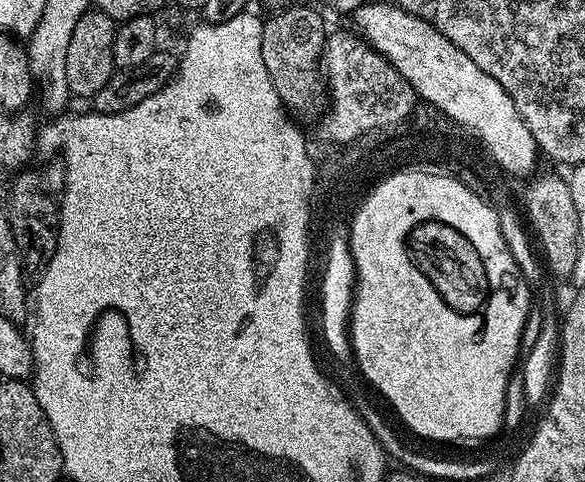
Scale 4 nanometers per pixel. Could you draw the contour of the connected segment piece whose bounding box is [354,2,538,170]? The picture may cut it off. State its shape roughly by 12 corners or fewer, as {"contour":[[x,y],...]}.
{"contour":[[366,2],[355,31],[423,103],[518,170],[538,162],[510,94],[430,22]]}

